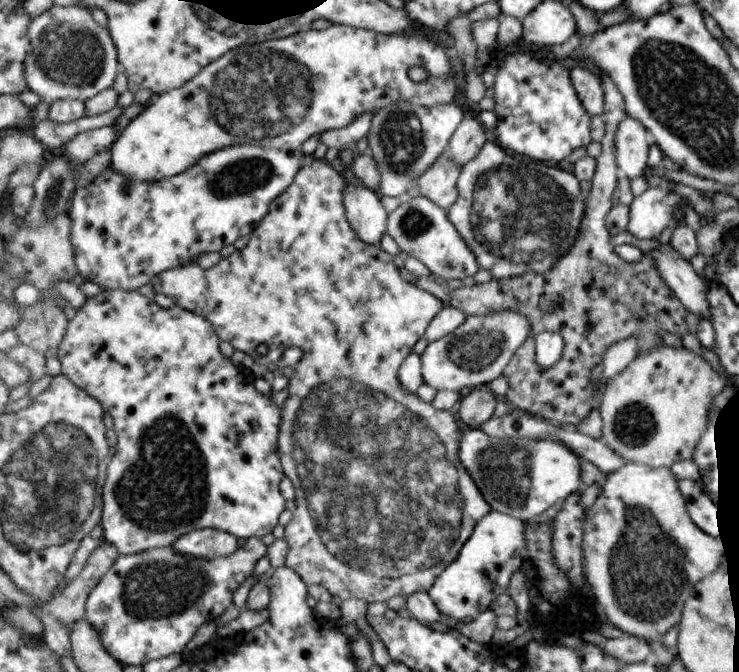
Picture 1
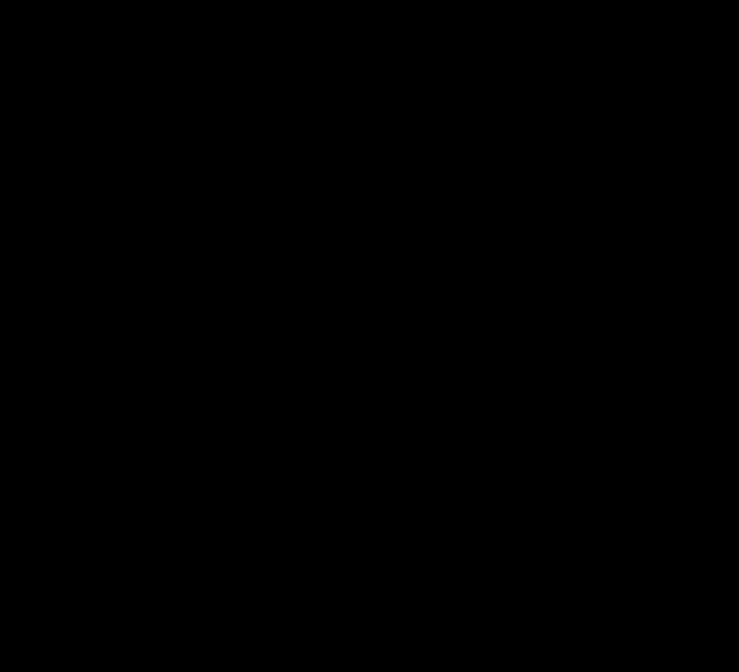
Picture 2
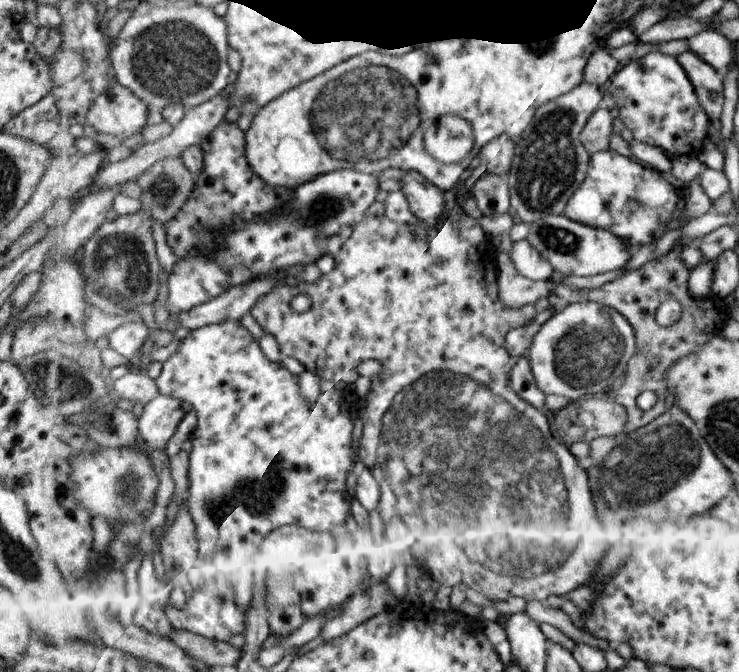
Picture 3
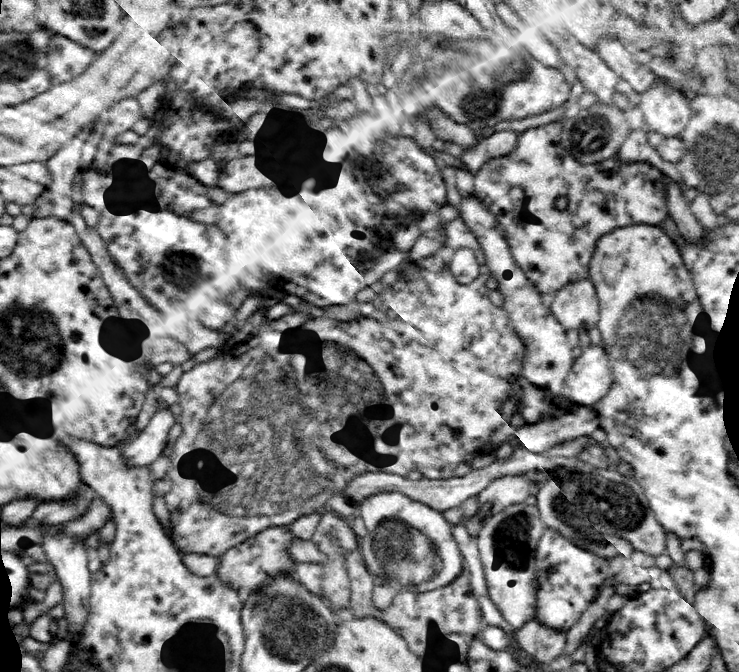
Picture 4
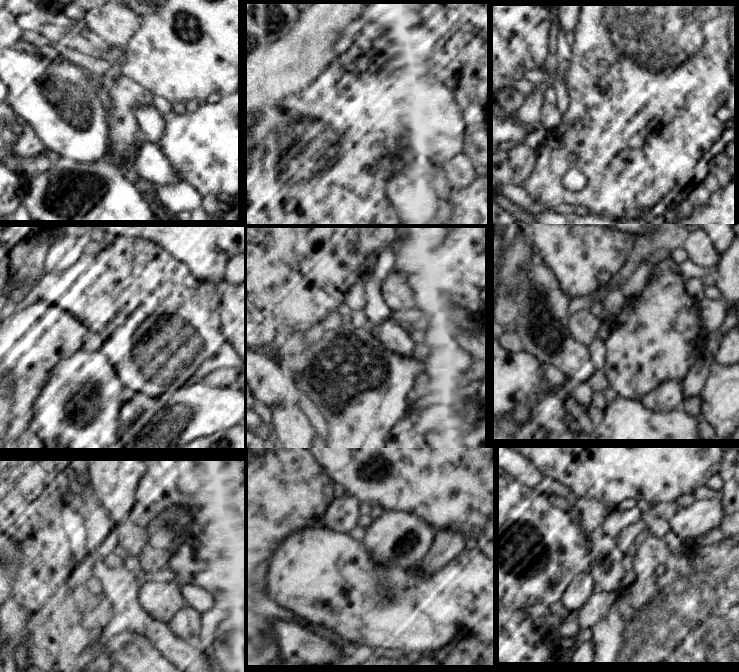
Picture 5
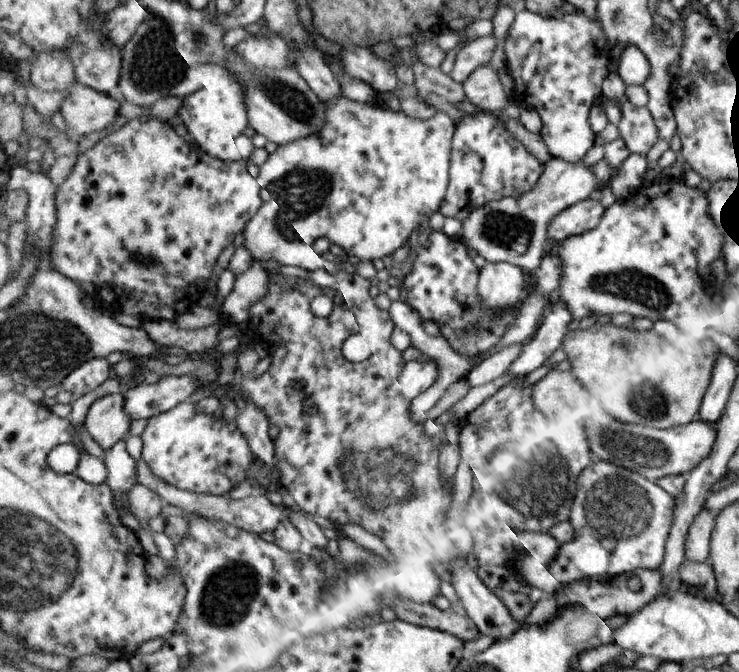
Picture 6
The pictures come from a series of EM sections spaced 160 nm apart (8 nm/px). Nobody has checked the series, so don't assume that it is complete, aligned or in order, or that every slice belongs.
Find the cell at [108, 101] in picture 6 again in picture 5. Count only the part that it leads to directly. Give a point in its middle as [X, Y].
[163, 600]

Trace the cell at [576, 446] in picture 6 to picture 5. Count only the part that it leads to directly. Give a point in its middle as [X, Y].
[79, 415]

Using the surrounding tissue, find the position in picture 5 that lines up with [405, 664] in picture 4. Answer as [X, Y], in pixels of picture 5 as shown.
[172, 95]

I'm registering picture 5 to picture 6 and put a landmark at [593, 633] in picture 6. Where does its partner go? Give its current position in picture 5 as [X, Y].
[118, 252]

